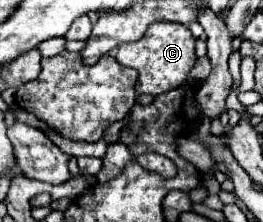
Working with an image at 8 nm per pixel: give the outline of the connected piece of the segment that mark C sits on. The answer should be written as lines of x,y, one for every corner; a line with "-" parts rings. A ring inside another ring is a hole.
154,23
148,27
146,35
136,41
136,43
122,43
116,53
116,61
132,67
138,71
138,81
136,81
136,93
148,93
148,95
160,95
166,91
172,91
180,87
190,69
196,63
194,55
194,43
196,39
192,37
190,29
182,23

